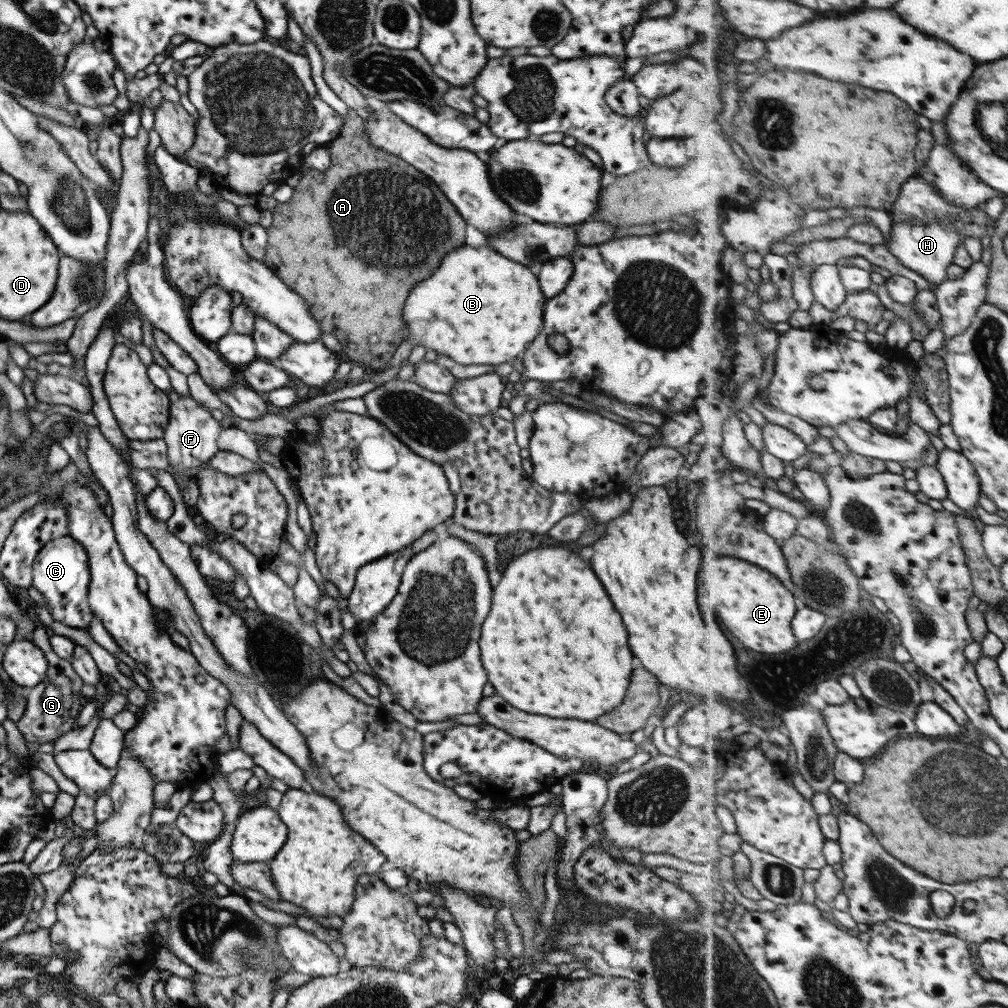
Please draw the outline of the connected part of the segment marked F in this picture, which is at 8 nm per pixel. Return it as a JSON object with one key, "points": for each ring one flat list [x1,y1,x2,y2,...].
{"points":[[174,390,165,392,169,399,169,420,163,432,163,440,166,444,166,456,168,463,173,468,173,481,179,489,179,484,195,480,189,472,197,468,202,462,206,462,217,451,217,435,221,432,221,423,213,418,212,412,202,404,196,402,191,396,179,396]]}

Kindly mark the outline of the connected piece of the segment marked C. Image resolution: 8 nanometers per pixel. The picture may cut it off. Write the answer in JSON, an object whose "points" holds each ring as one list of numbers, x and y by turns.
{"points":[[68,534,45,543,33,559,31,586,46,599,53,620,71,628,86,628,92,614,87,604,89,568,84,548]]}

